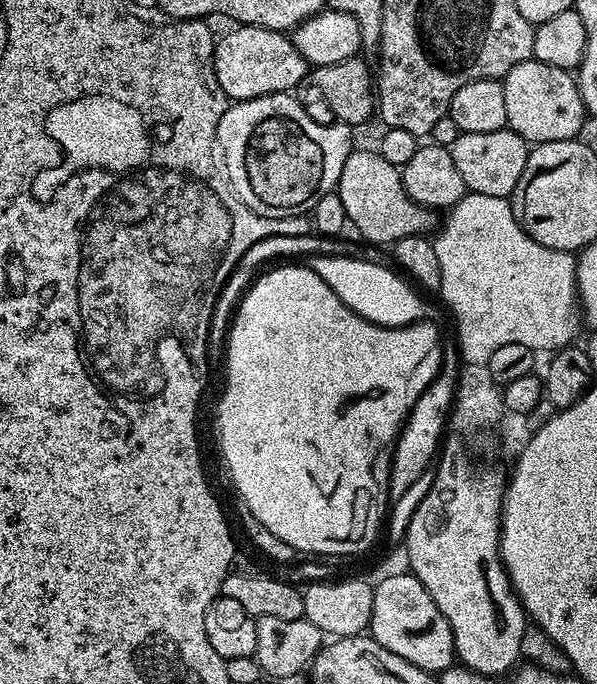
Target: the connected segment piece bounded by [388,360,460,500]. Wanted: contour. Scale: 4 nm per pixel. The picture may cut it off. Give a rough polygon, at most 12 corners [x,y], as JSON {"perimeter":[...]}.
{"perimeter":[[459,367],[425,385],[393,448],[388,491],[402,496],[431,467]]}

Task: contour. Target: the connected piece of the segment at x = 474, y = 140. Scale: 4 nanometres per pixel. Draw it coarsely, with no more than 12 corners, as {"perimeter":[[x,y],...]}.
{"perimeter":[[507,127],[450,146],[468,192],[508,198],[530,145]]}

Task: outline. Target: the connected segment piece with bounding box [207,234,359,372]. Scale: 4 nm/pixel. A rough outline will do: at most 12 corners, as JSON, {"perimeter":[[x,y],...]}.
{"perimeter":[[274,235],[250,246],[212,310],[209,371],[225,363],[227,332],[258,266],[282,256],[354,256],[337,237]]}

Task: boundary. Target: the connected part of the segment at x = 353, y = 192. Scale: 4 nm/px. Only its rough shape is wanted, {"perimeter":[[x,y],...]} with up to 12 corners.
{"perimeter":[[375,149],[348,153],[336,194],[374,246],[425,235],[433,209]]}

